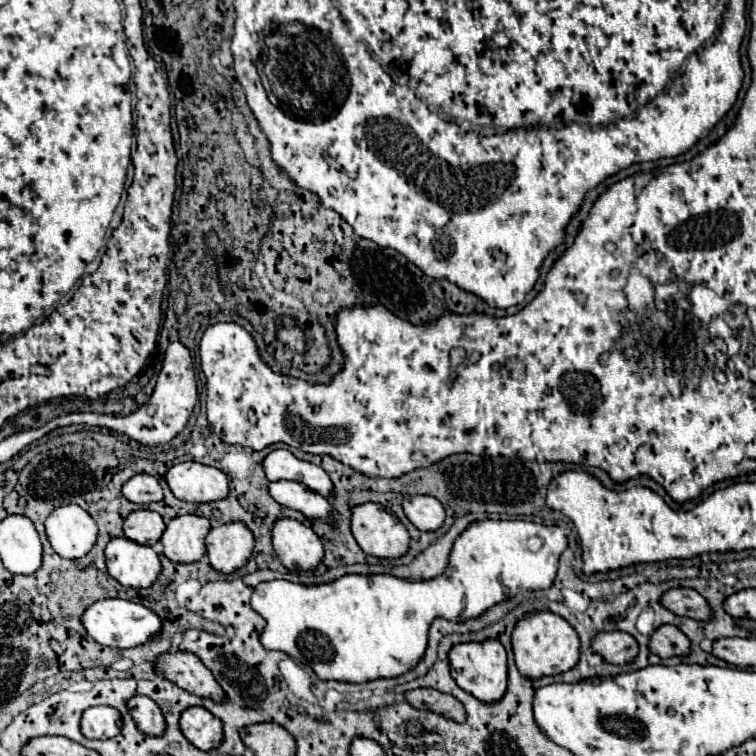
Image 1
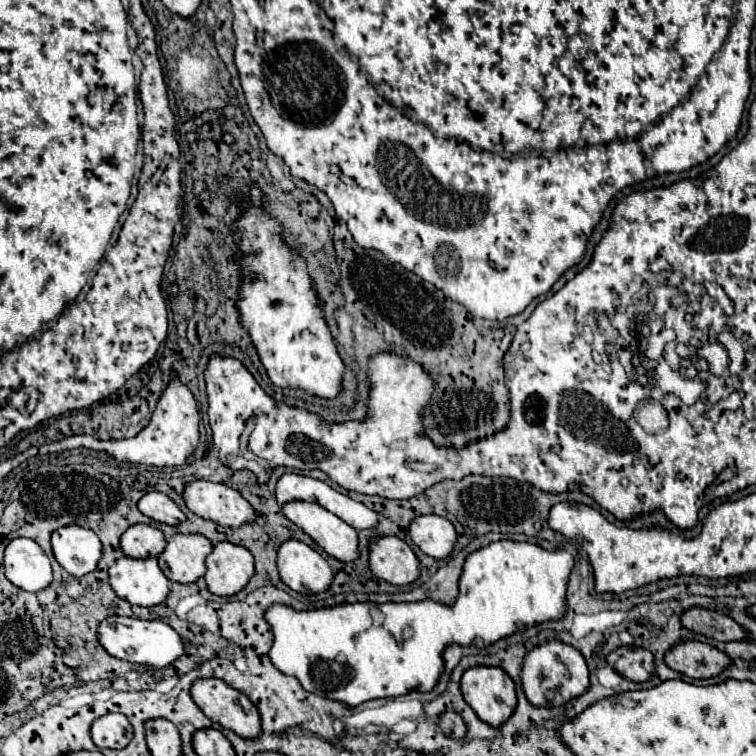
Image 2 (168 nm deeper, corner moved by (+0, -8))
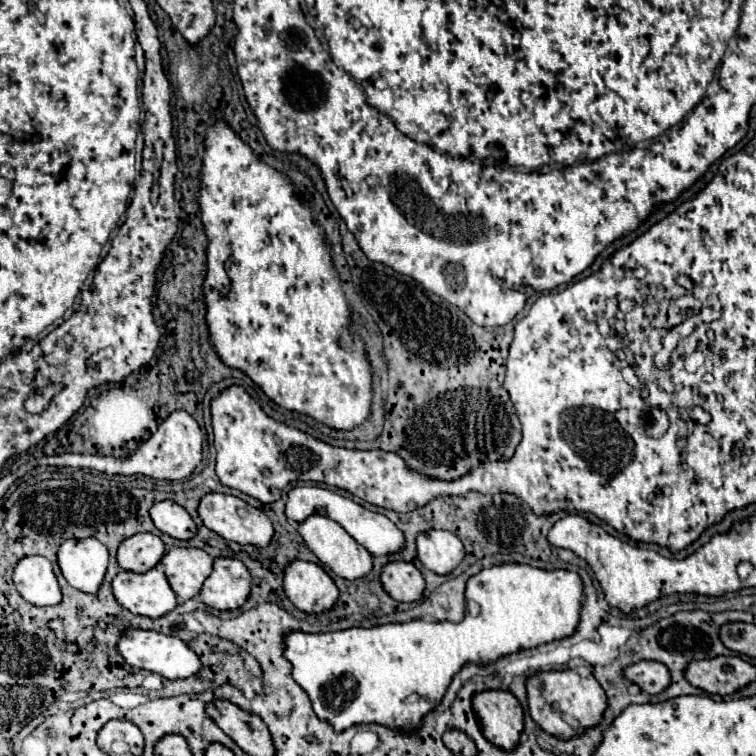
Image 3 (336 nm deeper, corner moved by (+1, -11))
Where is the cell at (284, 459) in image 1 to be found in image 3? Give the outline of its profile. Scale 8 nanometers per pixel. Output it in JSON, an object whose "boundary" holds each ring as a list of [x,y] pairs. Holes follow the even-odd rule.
{"boundary":[[[299,486],[299,488],[293,488],[289,492],[289,500],[287,500],[287,506],[285,506],[285,514],[289,520],[301,524],[301,520],[313,516],[313,514],[319,514],[319,516],[327,516],[331,518],[333,522],[337,522],[341,528],[345,528],[347,534],[351,534],[363,548],[367,548],[373,556],[389,556],[389,554],[397,554],[403,550],[405,546],[405,536],[403,532],[389,520],[385,518],[383,514],[377,514],[377,512],[371,512],[359,504],[355,504],[353,500],[337,494],[337,492],[331,492],[327,488],[321,488],[321,486]]]}

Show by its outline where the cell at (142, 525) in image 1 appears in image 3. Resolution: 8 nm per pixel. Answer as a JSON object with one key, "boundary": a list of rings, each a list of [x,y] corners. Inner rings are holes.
{"boundary":[[[143,532],[127,538],[121,544],[117,552],[117,562],[121,570],[143,574],[153,566],[157,566],[163,554],[165,554],[165,544],[161,542],[161,538],[155,534]]]}

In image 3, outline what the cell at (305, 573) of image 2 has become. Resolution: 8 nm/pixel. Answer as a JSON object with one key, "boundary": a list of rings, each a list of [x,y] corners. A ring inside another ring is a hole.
{"boundary":[[[295,560],[285,568],[283,588],[295,608],[307,614],[327,612],[339,598],[339,590],[331,576],[321,566],[303,560]]]}

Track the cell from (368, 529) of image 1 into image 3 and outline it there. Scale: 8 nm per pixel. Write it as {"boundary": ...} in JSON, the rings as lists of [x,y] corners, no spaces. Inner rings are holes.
{"boundary":[[[391,562],[381,572],[385,592],[397,602],[417,602],[423,598],[425,580],[421,572],[409,562]]]}

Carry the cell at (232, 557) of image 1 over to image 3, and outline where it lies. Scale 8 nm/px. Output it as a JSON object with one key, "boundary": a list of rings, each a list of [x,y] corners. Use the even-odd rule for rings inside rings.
{"boundary":[[[217,558],[211,576],[203,582],[201,600],[215,610],[235,610],[251,592],[251,576],[239,560]]]}

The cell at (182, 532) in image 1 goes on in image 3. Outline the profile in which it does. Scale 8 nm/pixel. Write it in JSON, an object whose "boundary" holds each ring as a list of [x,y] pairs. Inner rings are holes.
{"boundary":[[[171,548],[161,566],[177,600],[187,602],[201,592],[205,578],[213,570],[213,558],[199,548]]]}

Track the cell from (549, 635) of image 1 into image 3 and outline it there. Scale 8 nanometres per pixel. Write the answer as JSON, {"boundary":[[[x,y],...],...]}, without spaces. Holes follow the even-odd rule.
{"boundary":[[[575,670],[563,672],[539,672],[527,680],[529,712],[535,724],[559,740],[569,740],[573,736],[583,736],[585,730],[595,728],[603,722],[603,712],[607,708],[607,696],[601,684],[593,678],[581,678]]]}

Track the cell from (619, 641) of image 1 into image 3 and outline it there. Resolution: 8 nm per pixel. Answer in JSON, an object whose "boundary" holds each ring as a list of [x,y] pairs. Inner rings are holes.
{"boundary":[[[643,660],[625,668],[625,678],[637,684],[647,694],[661,694],[671,684],[671,674],[665,664]]]}

